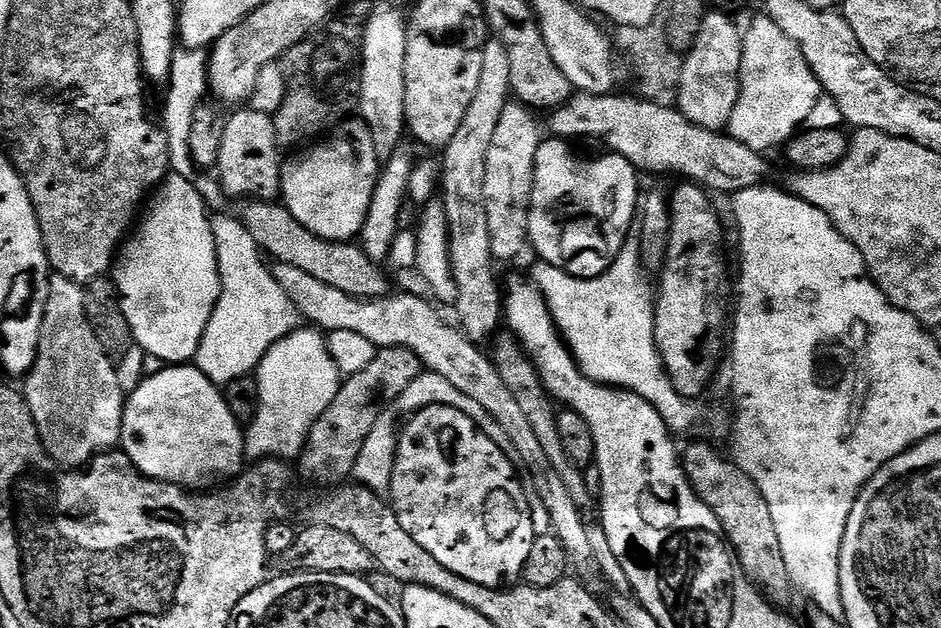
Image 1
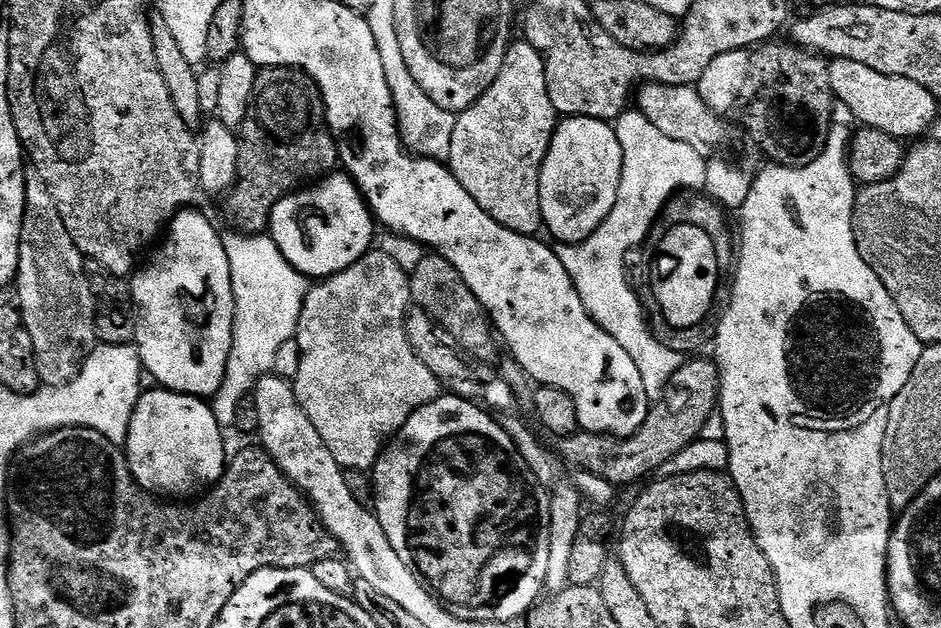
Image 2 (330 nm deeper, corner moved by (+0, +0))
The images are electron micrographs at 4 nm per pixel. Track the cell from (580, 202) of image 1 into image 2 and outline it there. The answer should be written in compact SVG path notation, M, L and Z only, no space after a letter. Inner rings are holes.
M570 116L561 119L556 125L556 132L552 135L552 141L548 147L548 153L544 159L544 165L540 171L540 201L542 202L542 218L544 219L543 227L548 228L548 232L553 236L553 241L561 244L581 244L586 238L590 238L590 234L594 234L594 230L598 230L598 226L602 226L602 222L610 214L610 210L614 210L614 202L618 202L618 186L622 182L622 145L618 142L618 134L615 127L609 121L595 120L594 118L586 118L585 116Z

